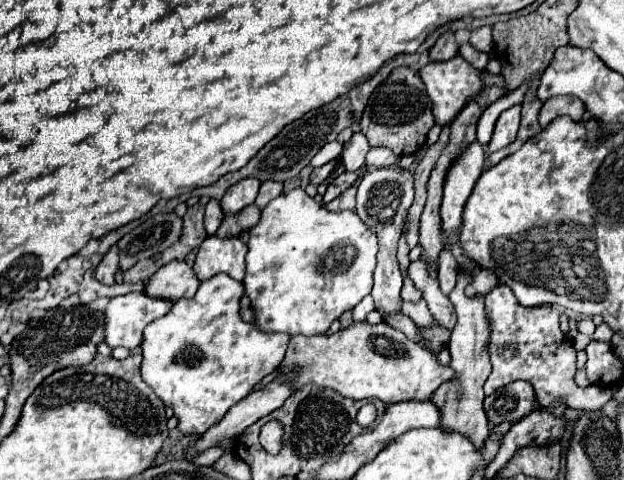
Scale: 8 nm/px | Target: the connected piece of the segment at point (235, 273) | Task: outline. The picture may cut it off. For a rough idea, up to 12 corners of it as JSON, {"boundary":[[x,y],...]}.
{"boundary":[[206,237],[194,271],[198,279],[226,273],[244,277],[246,243]]}

